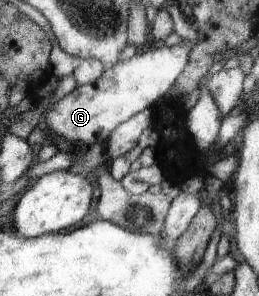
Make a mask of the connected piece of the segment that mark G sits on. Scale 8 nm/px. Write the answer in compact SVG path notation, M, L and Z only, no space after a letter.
M189 40L170 47L156 44L154 48L144 49L130 59L119 61L109 67L97 82L76 86L59 100L46 115L45 129L73 143L88 146L95 142L104 144L121 123L133 115L145 116L150 106L159 102L185 68L192 46Z

